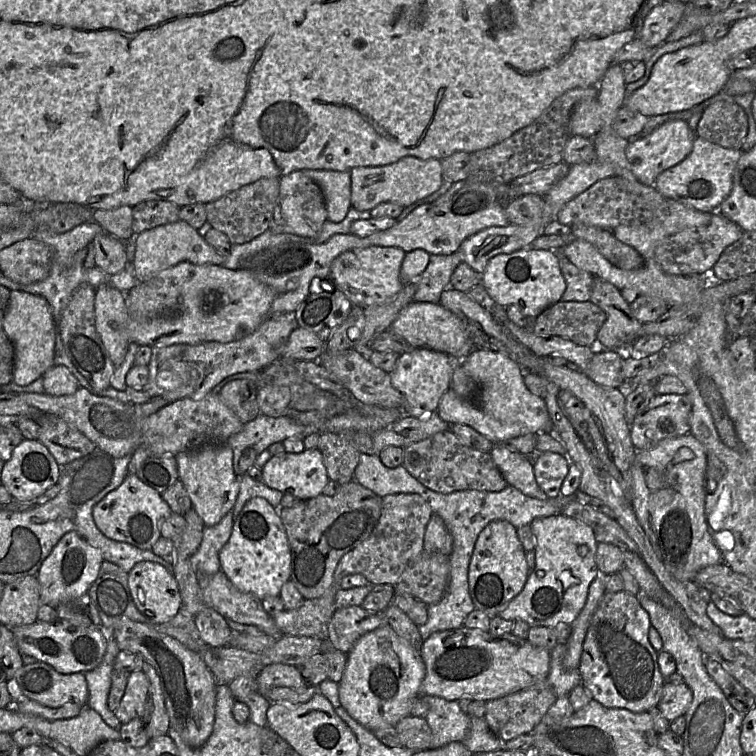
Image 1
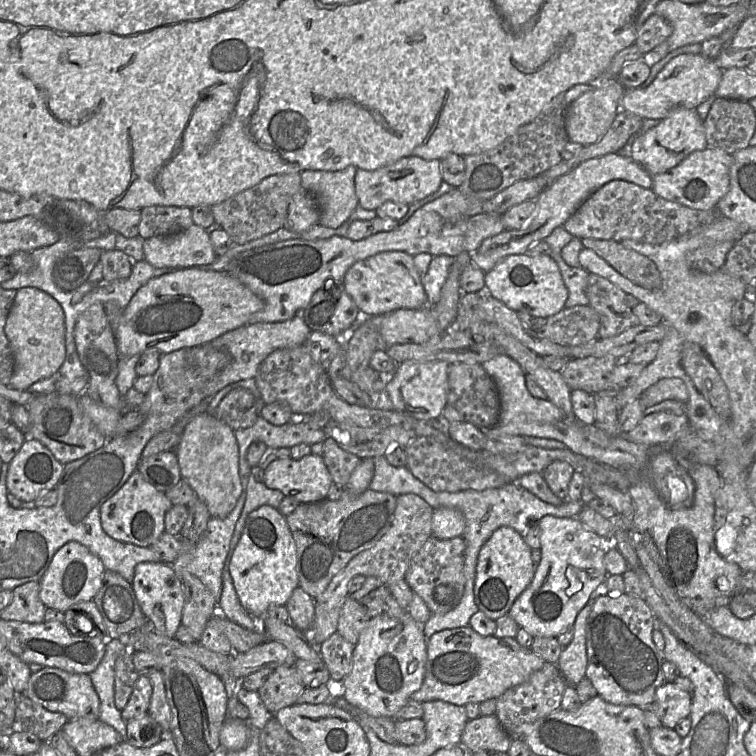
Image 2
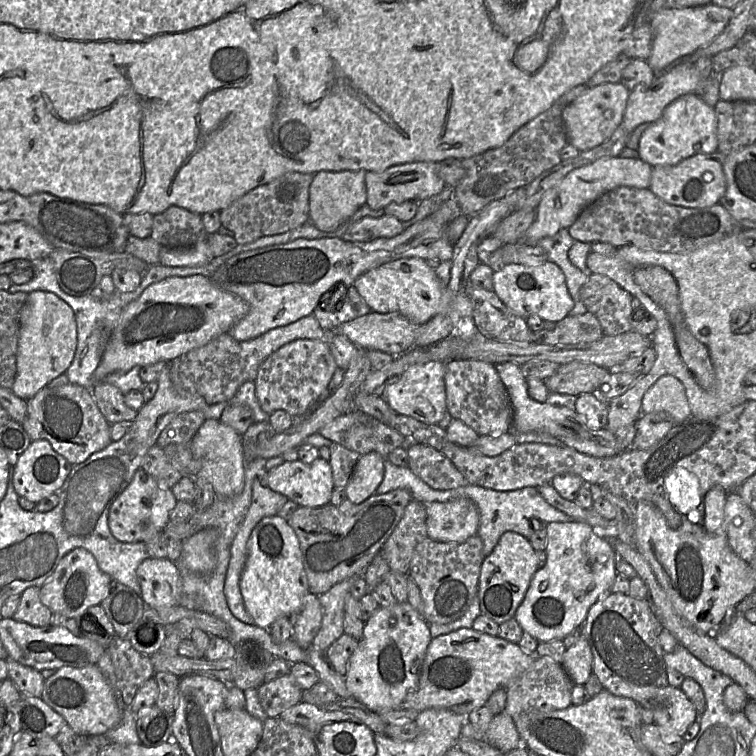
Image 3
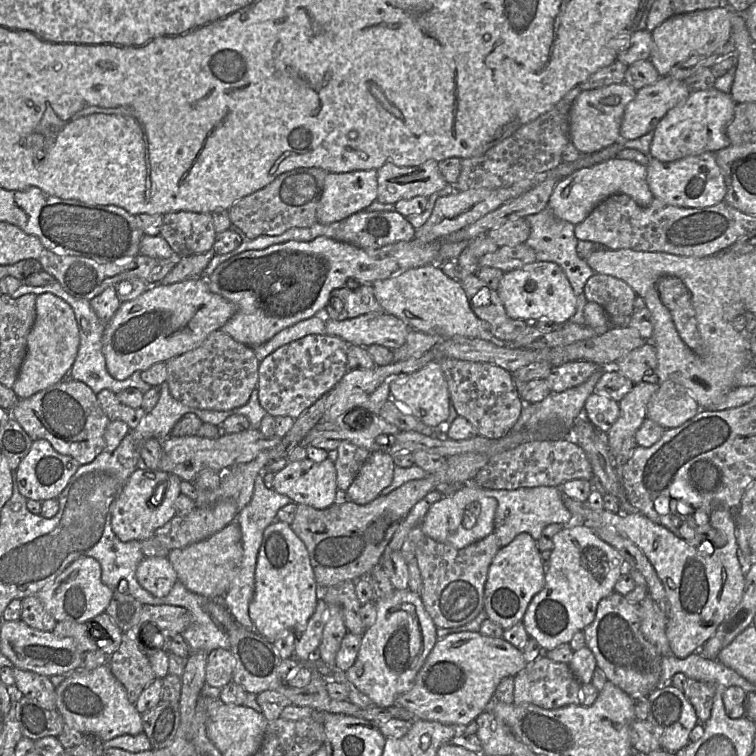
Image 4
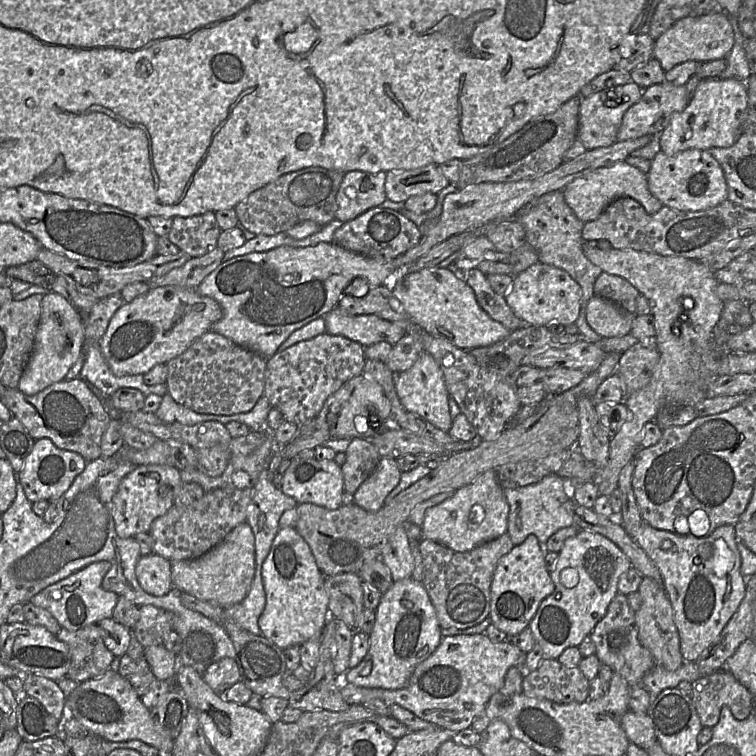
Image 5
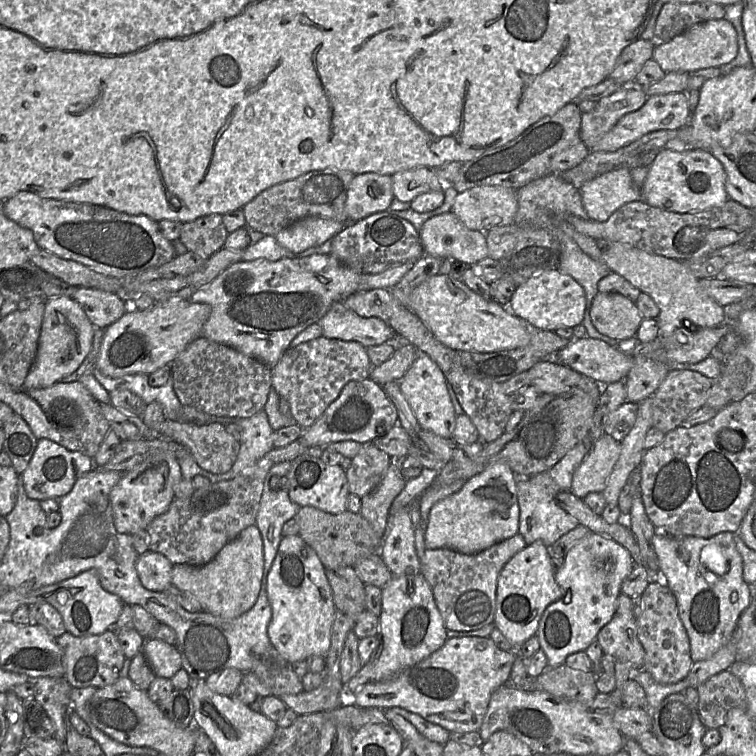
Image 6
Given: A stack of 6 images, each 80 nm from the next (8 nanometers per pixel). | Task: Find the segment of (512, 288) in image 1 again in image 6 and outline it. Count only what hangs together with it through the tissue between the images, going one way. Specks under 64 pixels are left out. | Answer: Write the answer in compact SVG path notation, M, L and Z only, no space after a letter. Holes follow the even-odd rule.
M550 269L517 286L508 308L530 328L555 331L562 327L574 328L580 325L584 318L585 304L583 287L571 276L561 273L558 269Z

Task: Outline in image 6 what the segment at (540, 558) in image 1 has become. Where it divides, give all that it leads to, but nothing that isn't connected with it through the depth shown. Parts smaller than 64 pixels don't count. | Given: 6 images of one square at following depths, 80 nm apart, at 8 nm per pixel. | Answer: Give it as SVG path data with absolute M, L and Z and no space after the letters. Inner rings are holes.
M594 532L573 546L564 559L563 566L555 572L563 597L545 609L536 632L549 667L564 664L569 654L585 651L596 641L601 628L613 618L622 582L635 566L625 547Z

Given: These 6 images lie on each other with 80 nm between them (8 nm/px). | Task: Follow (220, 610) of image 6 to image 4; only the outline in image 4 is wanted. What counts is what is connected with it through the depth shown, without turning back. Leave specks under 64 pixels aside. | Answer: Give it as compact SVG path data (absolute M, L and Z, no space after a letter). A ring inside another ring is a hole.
M237 521L210 538L169 552L168 559L178 581L188 590L207 599L223 599L243 555L242 534Z

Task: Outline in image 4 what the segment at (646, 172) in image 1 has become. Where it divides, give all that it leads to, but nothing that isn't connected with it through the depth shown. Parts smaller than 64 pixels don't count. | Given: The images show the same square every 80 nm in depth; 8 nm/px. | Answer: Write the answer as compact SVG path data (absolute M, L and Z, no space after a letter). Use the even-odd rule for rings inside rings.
M714 87L691 91L683 102L670 109L657 124L649 156L661 162L672 162L729 147L731 142L726 129L734 117L736 104L730 93Z

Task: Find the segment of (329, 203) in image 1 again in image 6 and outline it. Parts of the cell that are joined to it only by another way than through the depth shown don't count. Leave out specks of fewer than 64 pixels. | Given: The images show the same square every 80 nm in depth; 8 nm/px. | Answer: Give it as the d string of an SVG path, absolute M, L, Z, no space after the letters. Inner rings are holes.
M354 175L345 202L347 223L355 223L371 214L387 211L393 199L390 175Z

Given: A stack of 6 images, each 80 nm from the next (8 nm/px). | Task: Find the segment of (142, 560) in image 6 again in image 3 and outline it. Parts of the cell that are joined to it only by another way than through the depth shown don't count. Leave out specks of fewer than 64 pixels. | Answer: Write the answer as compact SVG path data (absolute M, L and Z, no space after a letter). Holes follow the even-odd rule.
M147 558L136 569L140 586L139 596L146 606L161 609L180 605L181 578L177 563L166 558Z

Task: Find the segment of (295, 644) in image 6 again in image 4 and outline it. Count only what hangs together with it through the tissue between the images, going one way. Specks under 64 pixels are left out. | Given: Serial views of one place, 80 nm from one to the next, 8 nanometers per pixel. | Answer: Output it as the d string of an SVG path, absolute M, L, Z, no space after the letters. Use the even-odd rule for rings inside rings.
M280 520L263 533L255 568L255 591L249 604L249 616L256 633L273 643L288 631L302 632L313 615L322 590L318 586L303 541L291 526Z

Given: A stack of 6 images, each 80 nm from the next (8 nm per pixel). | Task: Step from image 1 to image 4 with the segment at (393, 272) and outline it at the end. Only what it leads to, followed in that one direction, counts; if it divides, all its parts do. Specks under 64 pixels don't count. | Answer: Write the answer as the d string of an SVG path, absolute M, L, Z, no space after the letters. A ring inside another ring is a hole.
M428 264L409 269L390 278L377 280L372 286L374 295L385 313L401 319L413 331L423 331L430 335L439 336L442 339L452 338L454 336L490 338L489 327L471 309L462 282L446 275L439 264Z

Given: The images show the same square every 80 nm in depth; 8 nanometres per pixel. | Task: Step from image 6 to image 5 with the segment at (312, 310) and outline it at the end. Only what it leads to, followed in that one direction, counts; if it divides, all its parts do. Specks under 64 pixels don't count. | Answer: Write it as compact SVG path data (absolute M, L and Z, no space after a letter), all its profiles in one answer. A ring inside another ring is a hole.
M320 242L315 246L306 247L292 247L289 245L282 245L265 252L252 252L242 256L230 258L227 261L223 261L216 269L214 269L209 275L206 276L206 278L197 287L197 290L199 294L216 300L223 310L222 318L212 325L211 331L221 334L232 340L234 343L250 349L268 359L279 351L280 345L291 335L292 332L319 317L325 316L330 310L336 307L339 299L344 294L345 289L350 286L351 283L352 287L356 286L356 284L353 283L355 278L360 278L366 281L369 287L388 285L388 282L390 282L390 280L395 277L395 272L400 267L401 257L393 260L369 258L348 251L343 247L336 245L335 243Z

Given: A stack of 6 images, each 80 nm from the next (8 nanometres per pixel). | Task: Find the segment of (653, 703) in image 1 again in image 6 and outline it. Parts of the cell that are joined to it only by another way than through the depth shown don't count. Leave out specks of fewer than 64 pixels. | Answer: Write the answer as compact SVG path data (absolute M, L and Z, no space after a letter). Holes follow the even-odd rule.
M622 593L619 595L615 614L611 621L601 628L596 641L601 645L604 654L630 663L635 669L642 669L645 651L638 639L630 597Z

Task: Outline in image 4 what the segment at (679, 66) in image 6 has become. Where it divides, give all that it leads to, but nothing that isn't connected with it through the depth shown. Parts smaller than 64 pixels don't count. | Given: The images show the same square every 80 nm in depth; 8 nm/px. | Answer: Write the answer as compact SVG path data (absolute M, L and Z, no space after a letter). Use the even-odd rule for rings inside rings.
M728 5L674 15L652 32L652 50L649 60L660 76L692 56L709 55L723 47L731 38L731 9Z

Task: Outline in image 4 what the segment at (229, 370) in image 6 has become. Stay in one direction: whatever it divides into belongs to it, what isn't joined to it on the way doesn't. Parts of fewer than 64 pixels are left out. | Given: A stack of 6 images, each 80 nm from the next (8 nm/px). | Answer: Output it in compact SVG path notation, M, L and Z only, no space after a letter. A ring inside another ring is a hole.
M213 331L197 348L166 362L171 395L198 409L226 411L245 405L257 388L260 361L252 347L221 331Z

